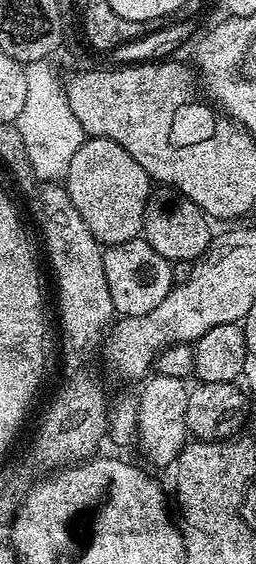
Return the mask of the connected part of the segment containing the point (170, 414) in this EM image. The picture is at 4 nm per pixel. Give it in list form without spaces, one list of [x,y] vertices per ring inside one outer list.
[[[154,373],[145,384],[146,386],[142,388],[141,394],[136,395],[137,436],[135,446],[141,449],[142,456],[151,465],[167,468],[175,460],[179,451],[185,447],[187,441],[185,428],[185,413],[189,399],[187,382],[183,378]]]

